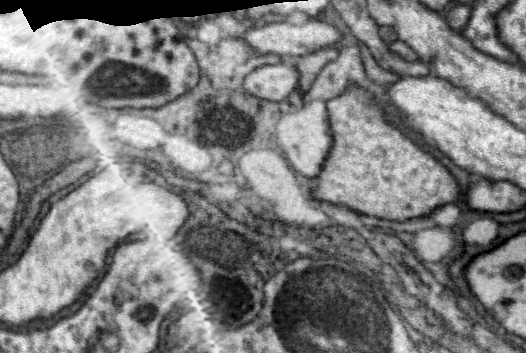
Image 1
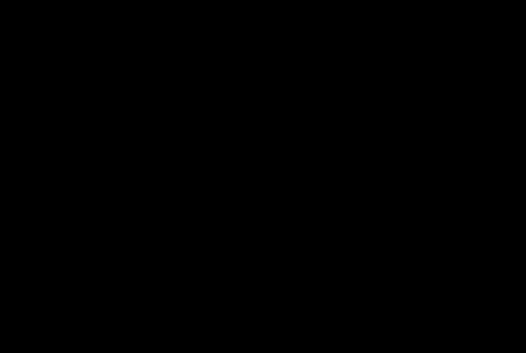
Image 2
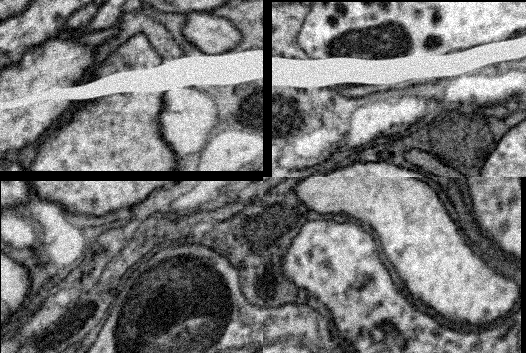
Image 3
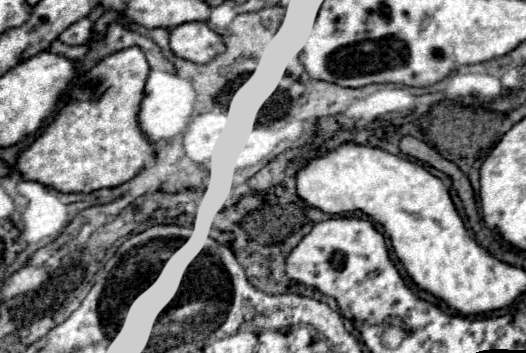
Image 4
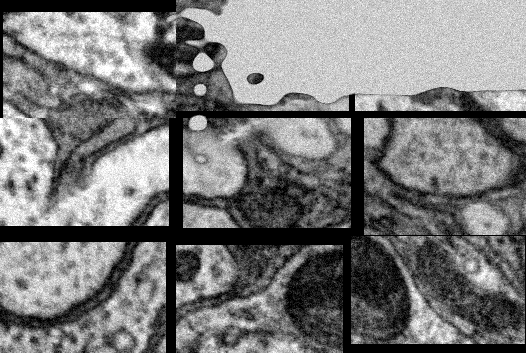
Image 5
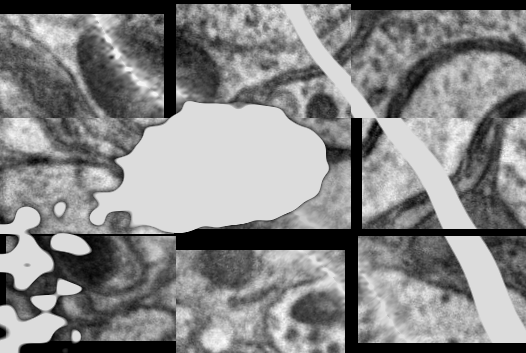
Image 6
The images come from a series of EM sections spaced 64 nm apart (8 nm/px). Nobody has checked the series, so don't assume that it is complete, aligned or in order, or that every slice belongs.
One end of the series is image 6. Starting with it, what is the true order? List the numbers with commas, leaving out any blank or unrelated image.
6, 5, 4, 3, 1

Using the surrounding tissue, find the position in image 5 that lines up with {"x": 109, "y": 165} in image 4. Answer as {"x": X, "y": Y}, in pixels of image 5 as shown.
{"x": 415, "y": 171}

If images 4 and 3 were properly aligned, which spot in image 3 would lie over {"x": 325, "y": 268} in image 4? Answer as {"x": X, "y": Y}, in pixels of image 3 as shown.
{"x": 313, "y": 270}

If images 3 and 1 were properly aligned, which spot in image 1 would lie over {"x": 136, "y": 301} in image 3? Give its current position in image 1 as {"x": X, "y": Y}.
{"x": 368, "y": 303}

